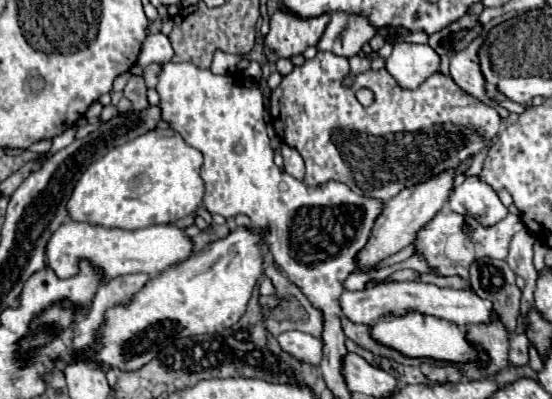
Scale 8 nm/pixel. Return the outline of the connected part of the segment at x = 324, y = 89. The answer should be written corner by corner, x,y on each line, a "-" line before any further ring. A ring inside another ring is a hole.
318,52
312,60
306,60
302,66
294,66
290,74
282,76
280,86
270,96
272,126
282,142
286,130
286,144
296,148
304,158
304,182
308,186
338,180
360,196
374,196
388,202
402,188
428,180
434,172
460,166
468,156
480,152
500,130
498,112
464,92
448,74
436,72
416,90
406,90
398,86
386,68
366,70
358,74
358,80
354,76
354,84
350,88
342,88
342,78
348,70
348,58
332,52
-
360,88
368,88
374,94
372,104
366,108
356,98

